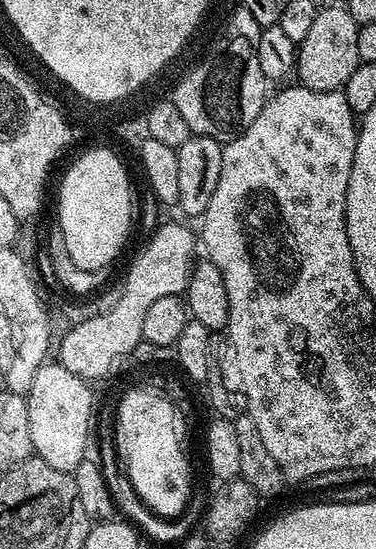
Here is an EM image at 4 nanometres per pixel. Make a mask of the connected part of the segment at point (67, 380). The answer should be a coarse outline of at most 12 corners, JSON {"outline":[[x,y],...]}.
{"outline":[[45,364],[25,397],[34,453],[74,472],[93,430],[91,390]]}

